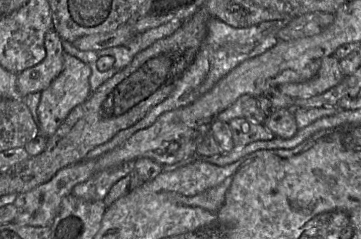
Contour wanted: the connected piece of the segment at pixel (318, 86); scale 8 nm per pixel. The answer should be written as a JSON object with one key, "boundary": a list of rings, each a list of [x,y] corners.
{"boundary":[[[333,54],[323,60],[313,78],[303,82],[282,84],[281,91],[293,99],[307,98],[336,86],[344,76],[340,60]]]}

